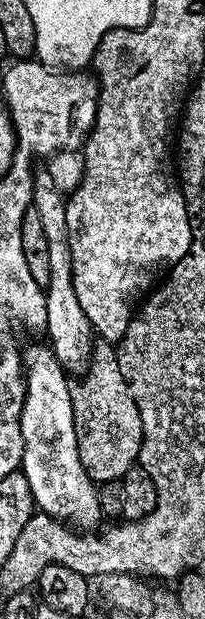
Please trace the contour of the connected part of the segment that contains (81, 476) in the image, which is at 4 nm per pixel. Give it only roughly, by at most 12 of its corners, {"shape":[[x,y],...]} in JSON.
{"shape":[[25,348],[20,470],[41,514],[104,516],[80,461],[67,372]]}

